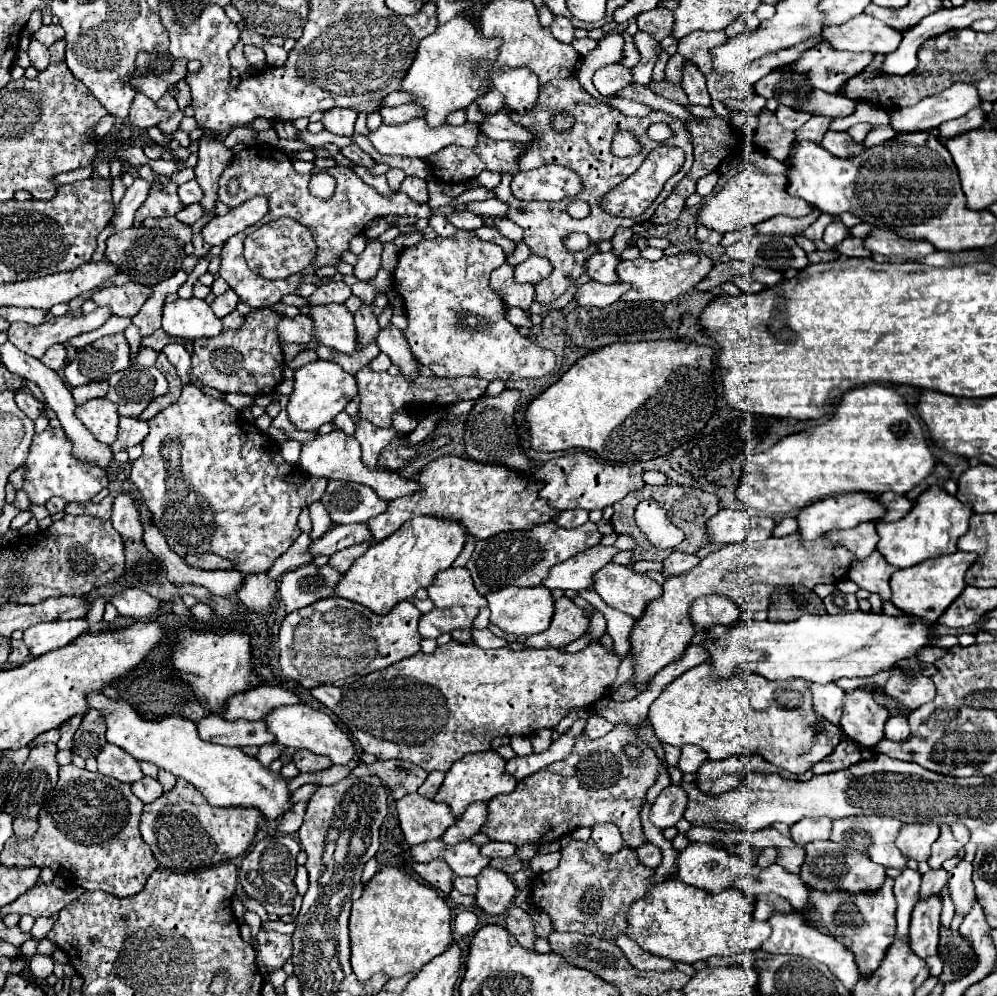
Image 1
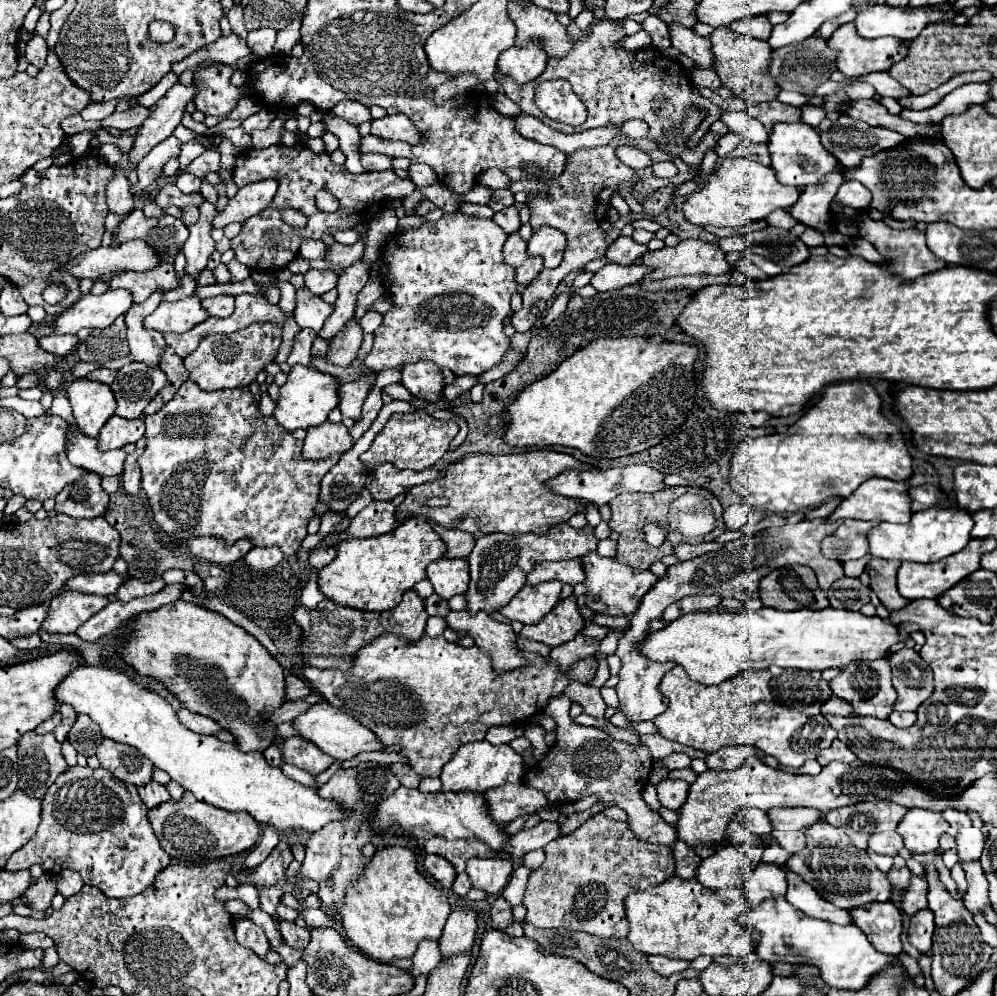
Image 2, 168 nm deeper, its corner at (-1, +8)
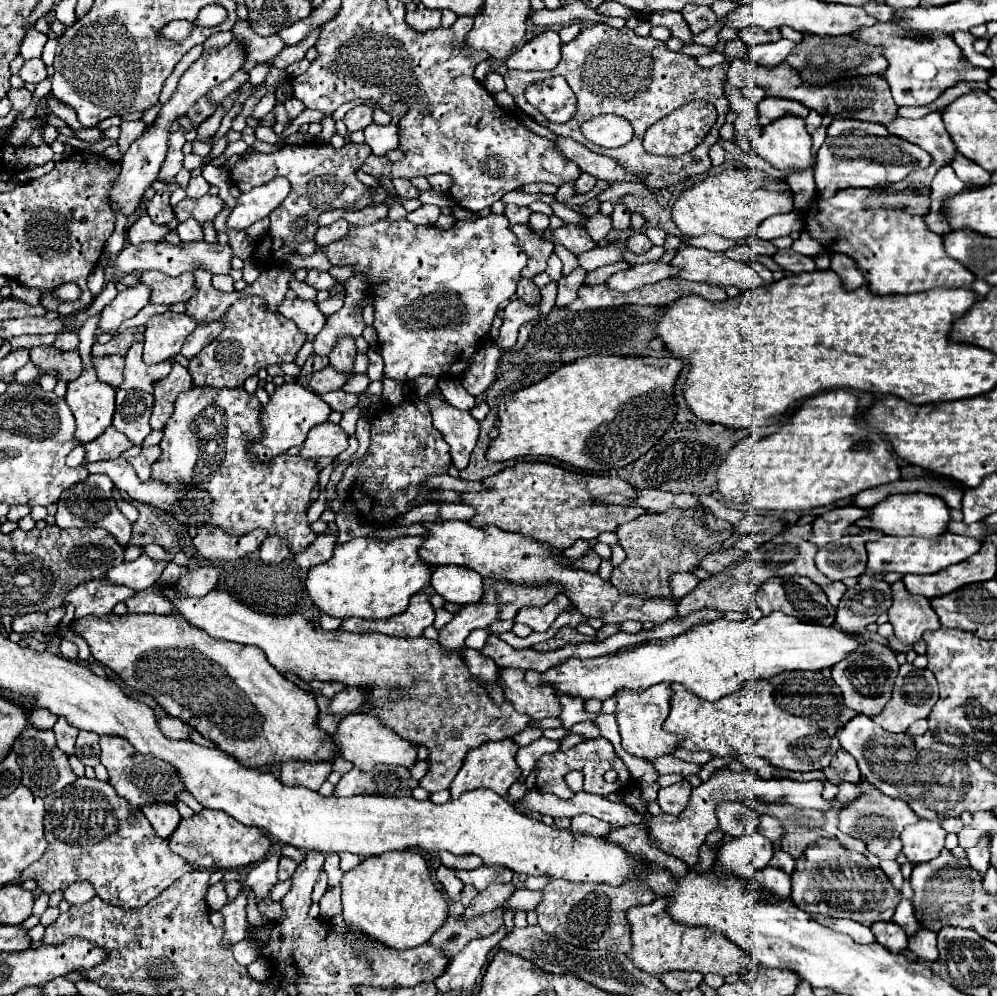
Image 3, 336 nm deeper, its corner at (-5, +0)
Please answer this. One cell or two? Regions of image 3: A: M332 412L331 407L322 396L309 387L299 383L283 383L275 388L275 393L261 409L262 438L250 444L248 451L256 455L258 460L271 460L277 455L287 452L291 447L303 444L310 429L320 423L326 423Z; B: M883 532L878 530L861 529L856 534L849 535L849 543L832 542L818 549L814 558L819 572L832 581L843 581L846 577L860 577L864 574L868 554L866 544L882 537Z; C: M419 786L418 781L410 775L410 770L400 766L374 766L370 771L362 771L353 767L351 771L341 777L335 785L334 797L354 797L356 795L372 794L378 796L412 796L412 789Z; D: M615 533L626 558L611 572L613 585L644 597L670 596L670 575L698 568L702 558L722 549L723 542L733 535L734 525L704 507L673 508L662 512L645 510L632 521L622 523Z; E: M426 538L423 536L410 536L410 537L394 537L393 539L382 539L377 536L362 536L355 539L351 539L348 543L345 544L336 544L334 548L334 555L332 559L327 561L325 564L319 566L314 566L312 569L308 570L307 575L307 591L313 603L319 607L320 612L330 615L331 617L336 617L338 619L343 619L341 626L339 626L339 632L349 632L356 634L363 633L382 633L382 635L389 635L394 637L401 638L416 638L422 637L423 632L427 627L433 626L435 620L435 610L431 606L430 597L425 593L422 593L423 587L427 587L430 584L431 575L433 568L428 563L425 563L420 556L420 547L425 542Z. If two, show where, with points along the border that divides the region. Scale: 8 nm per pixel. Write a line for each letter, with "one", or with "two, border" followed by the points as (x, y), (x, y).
A: one
B: one
C: one
D: one
E: two, border (420, 592), (409, 600), (404, 611), (399, 614), (379, 619), (353, 616), (343, 620)

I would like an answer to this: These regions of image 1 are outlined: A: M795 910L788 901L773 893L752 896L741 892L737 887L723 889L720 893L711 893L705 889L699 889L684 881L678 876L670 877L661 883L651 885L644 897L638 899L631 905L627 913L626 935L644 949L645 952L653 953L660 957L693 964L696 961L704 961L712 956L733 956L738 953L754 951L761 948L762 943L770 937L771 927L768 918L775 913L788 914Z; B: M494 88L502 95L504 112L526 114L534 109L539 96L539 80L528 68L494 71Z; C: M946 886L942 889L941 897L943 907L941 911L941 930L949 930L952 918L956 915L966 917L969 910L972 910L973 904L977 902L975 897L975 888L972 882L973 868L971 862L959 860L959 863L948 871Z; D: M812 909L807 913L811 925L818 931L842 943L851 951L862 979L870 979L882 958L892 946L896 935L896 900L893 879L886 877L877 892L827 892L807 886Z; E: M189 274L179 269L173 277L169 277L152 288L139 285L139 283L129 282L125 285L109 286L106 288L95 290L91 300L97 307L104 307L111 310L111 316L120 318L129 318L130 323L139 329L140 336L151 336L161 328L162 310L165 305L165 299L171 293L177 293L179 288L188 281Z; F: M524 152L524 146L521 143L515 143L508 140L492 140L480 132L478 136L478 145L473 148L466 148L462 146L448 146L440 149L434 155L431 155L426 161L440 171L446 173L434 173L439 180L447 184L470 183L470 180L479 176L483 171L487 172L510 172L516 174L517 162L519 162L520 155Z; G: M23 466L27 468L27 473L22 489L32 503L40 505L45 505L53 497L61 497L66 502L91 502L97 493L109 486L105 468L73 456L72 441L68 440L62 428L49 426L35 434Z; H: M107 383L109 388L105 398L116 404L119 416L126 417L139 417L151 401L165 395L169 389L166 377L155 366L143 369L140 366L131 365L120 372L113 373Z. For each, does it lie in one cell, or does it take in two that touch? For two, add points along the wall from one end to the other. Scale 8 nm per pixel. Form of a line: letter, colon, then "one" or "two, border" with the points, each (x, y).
A: two, border (757, 896), (752, 915), (756, 919), (766, 922)
B: one
C: two, border (946, 885), (949, 899), (955, 913)
D: one
E: two, border (151, 288), (150, 295), (135, 314), (129, 318)
F: one
G: one
H: one

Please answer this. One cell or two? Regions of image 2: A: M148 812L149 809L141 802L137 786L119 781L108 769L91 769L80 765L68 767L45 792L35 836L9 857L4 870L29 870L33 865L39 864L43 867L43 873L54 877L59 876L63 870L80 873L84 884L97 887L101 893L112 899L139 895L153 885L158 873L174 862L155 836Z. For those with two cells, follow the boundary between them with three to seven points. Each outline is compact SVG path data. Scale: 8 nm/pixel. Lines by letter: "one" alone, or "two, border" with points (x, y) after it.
A: one

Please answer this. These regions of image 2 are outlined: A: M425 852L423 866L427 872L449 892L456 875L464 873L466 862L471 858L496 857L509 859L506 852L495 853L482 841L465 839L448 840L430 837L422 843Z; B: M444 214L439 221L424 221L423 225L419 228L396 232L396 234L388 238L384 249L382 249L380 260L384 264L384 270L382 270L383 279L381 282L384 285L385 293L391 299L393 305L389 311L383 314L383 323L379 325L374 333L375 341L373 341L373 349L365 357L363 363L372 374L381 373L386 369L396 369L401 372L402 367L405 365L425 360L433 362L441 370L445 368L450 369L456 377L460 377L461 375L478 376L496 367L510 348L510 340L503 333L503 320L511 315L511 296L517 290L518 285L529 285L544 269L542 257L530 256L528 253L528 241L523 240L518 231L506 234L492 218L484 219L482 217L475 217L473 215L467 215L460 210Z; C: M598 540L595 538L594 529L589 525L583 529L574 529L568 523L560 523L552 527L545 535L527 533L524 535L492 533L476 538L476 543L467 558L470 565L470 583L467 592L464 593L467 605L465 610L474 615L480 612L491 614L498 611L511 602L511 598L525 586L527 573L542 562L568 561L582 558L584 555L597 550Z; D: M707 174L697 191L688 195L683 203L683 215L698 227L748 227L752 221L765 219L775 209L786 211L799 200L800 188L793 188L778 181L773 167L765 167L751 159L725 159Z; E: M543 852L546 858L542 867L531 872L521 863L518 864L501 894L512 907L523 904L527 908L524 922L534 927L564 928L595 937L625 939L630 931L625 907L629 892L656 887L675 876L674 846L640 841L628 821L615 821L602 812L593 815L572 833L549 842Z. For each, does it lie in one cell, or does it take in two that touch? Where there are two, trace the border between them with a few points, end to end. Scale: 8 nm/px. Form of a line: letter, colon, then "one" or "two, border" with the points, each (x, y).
A: two, border (425, 853), (439, 854), (457, 873)
B: two, border (508, 234), (502, 246), (502, 254), (503, 259), (513, 268), (514, 279), (518, 284)
C: one
D: one
E: two, border (531, 872), (524, 889), (522, 903)

